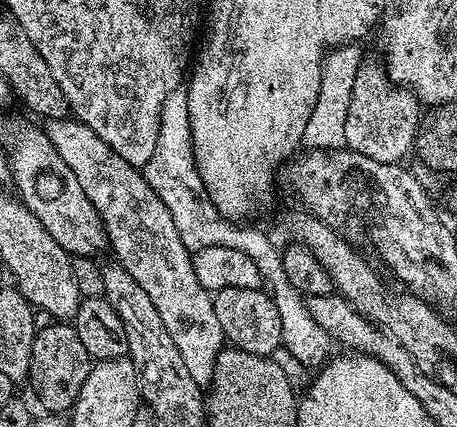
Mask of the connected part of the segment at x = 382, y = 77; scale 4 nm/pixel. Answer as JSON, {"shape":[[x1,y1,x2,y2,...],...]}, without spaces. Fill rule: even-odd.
{"shape":[[363,63,348,103,348,120,344,123,345,148,368,155,368,159,376,159,376,163,399,164,402,156,415,148,420,124,418,109,418,98,409,89,395,85,381,64]]}

